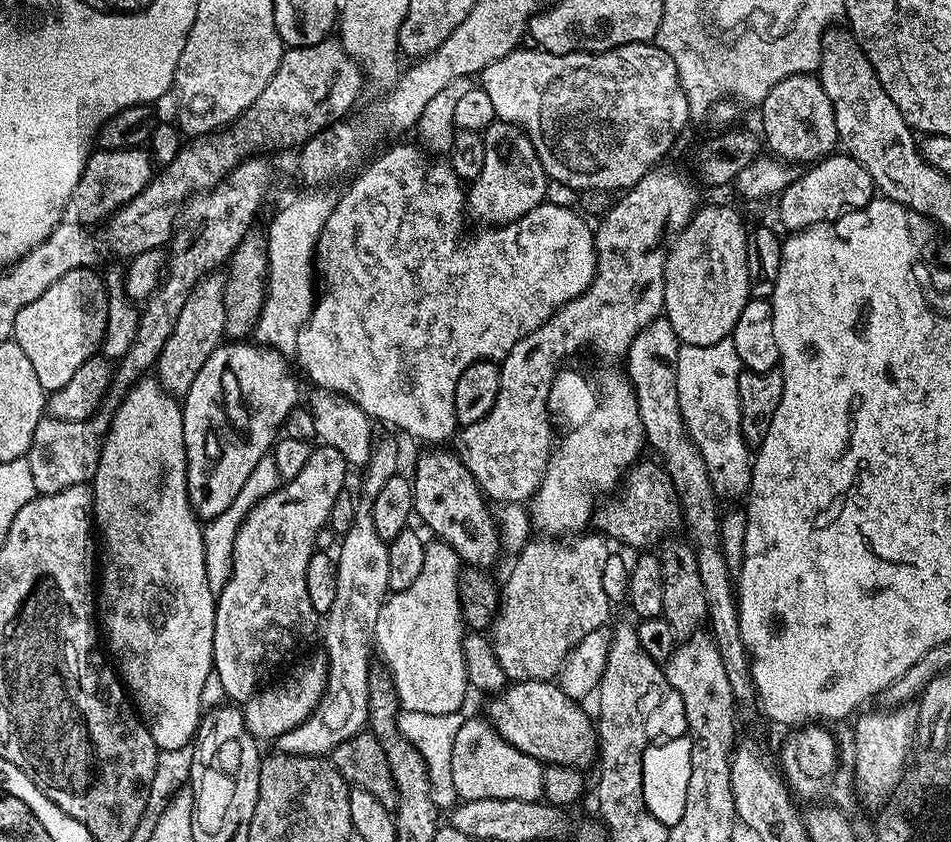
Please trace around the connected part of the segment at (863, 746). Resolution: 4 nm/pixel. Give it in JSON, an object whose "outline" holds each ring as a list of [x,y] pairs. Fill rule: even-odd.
{"outline":[[[905,702],[885,709],[885,712],[861,711],[852,725],[856,739],[855,795],[868,804],[878,799],[880,802],[886,801],[897,786],[898,778],[910,759],[908,747],[914,741],[916,723],[920,717],[920,705],[916,702]]]}

